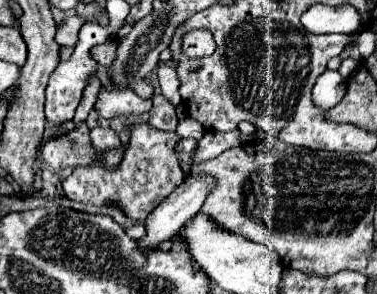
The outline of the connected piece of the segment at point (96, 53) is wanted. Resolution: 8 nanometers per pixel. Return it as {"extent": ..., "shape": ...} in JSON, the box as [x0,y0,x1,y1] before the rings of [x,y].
{"extent":[91,42,117,68],"shape":[[[115,42],[99,44],[99,46],[93,46],[93,48],[91,48],[91,54],[93,54],[93,58],[95,58],[97,62],[101,62],[105,68],[109,68],[111,62],[113,62],[113,58],[115,58],[115,48],[117,48]]]}

